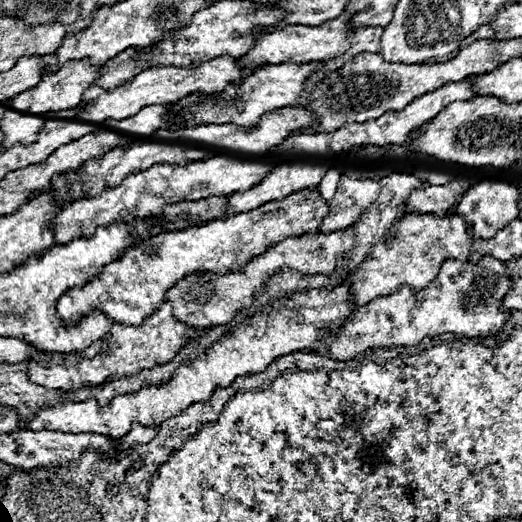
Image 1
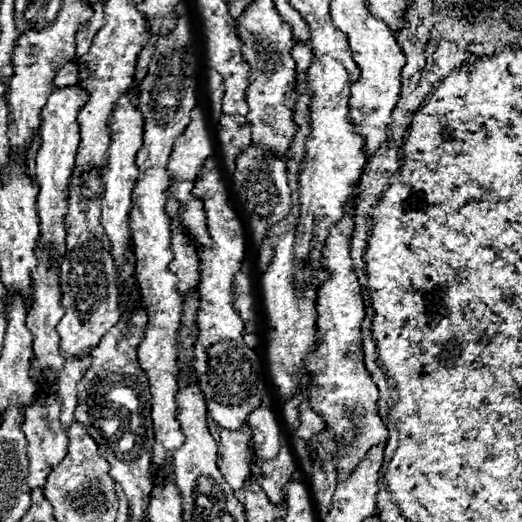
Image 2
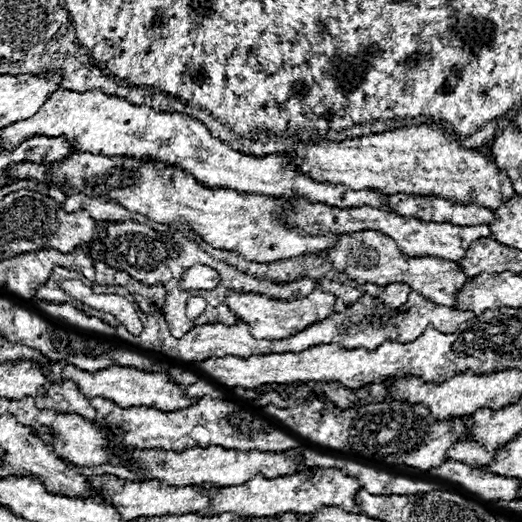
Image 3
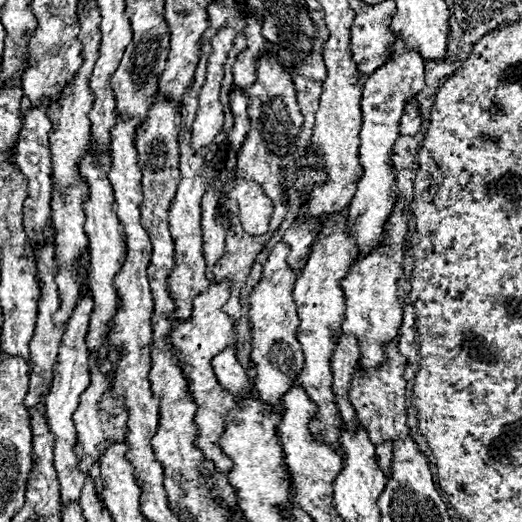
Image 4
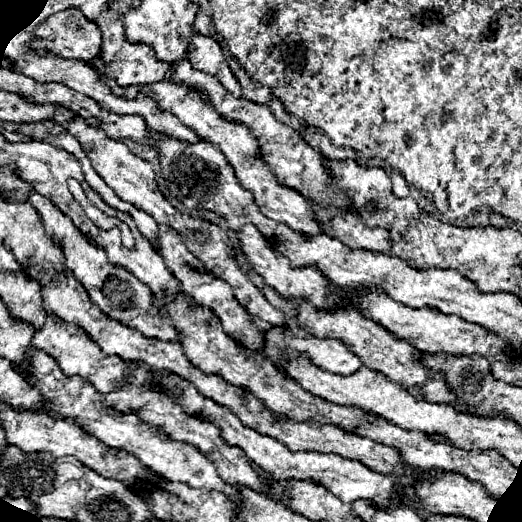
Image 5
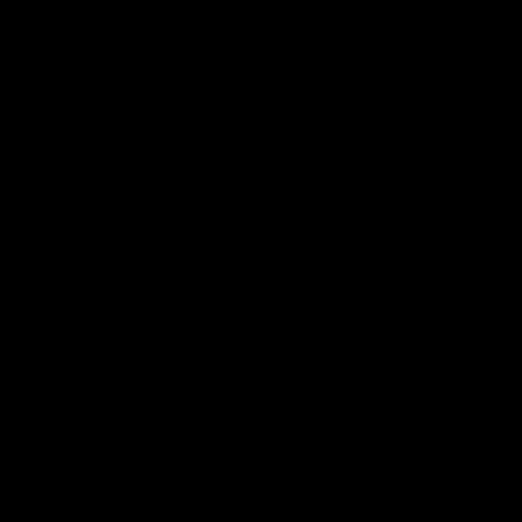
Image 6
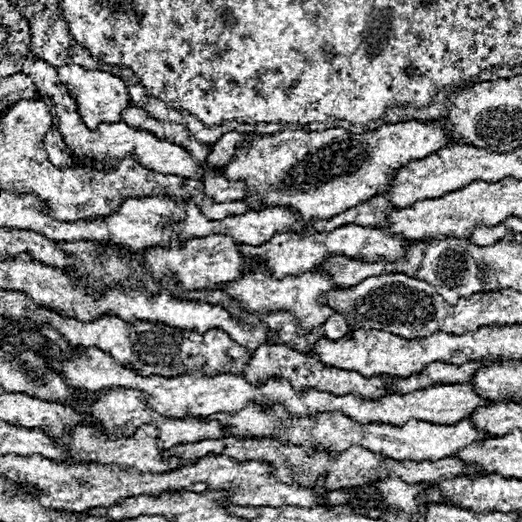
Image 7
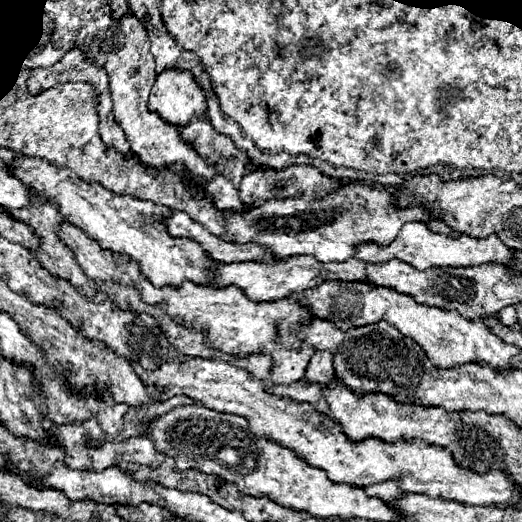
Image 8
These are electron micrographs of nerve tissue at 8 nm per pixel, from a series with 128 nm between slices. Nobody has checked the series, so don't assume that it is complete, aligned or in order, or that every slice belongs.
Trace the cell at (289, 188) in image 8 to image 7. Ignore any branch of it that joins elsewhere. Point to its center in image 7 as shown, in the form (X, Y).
(224, 150)

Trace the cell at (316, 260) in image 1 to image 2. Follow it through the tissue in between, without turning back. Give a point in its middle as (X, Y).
(260, 198)

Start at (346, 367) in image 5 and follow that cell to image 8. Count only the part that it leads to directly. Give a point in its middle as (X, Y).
(320, 368)

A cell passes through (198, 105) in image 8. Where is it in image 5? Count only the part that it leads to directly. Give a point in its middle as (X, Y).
(163, 17)

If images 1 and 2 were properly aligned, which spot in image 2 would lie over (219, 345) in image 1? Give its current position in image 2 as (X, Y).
(318, 204)

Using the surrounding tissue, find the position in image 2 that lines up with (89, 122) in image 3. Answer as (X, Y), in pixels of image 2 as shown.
(374, 98)

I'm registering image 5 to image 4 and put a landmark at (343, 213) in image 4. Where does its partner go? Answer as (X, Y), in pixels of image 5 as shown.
(256, 173)

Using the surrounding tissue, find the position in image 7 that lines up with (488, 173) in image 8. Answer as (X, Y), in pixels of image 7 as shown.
(441, 86)

